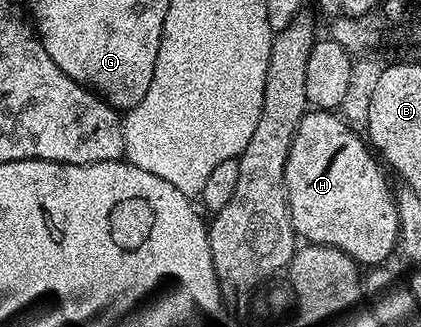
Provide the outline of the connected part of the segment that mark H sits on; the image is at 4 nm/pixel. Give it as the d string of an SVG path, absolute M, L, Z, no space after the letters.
M313 109L306 112L295 131L285 168L289 218L298 238L315 245L335 247L351 255L358 266L381 267L392 255L393 248L396 250L399 245L401 218L398 206L394 194L389 194L389 185L385 182L386 170L379 164L362 134L360 137L343 118L337 116L341 115L327 109Z

